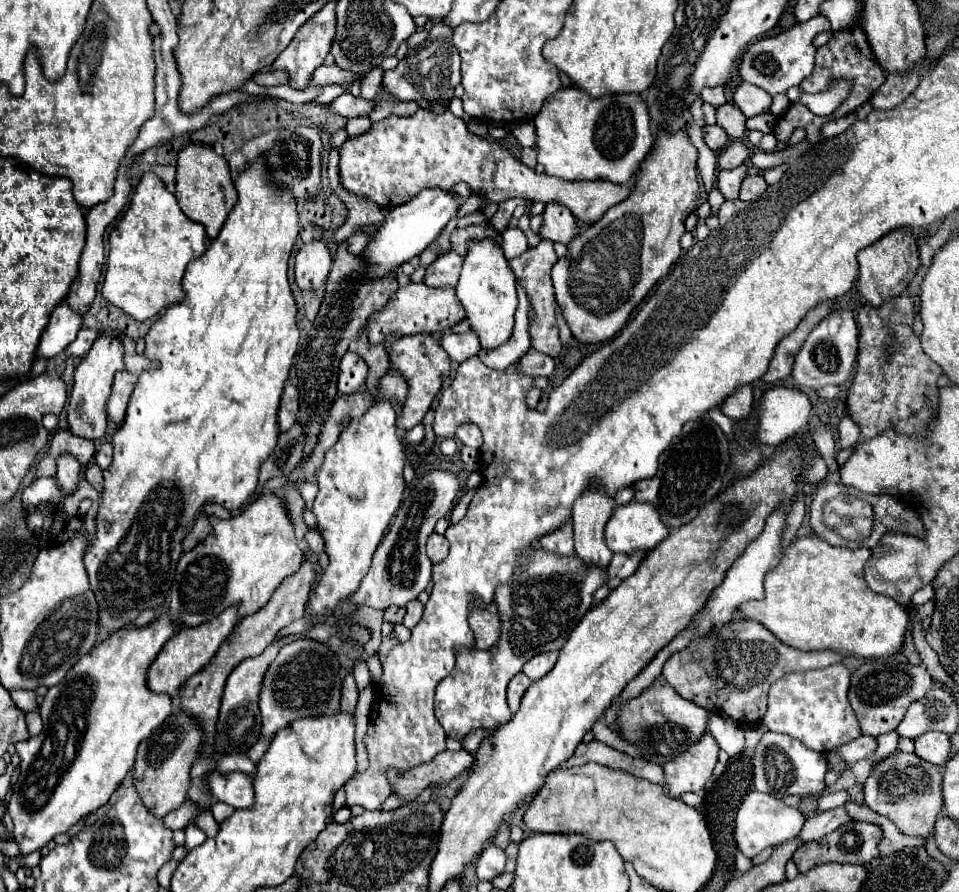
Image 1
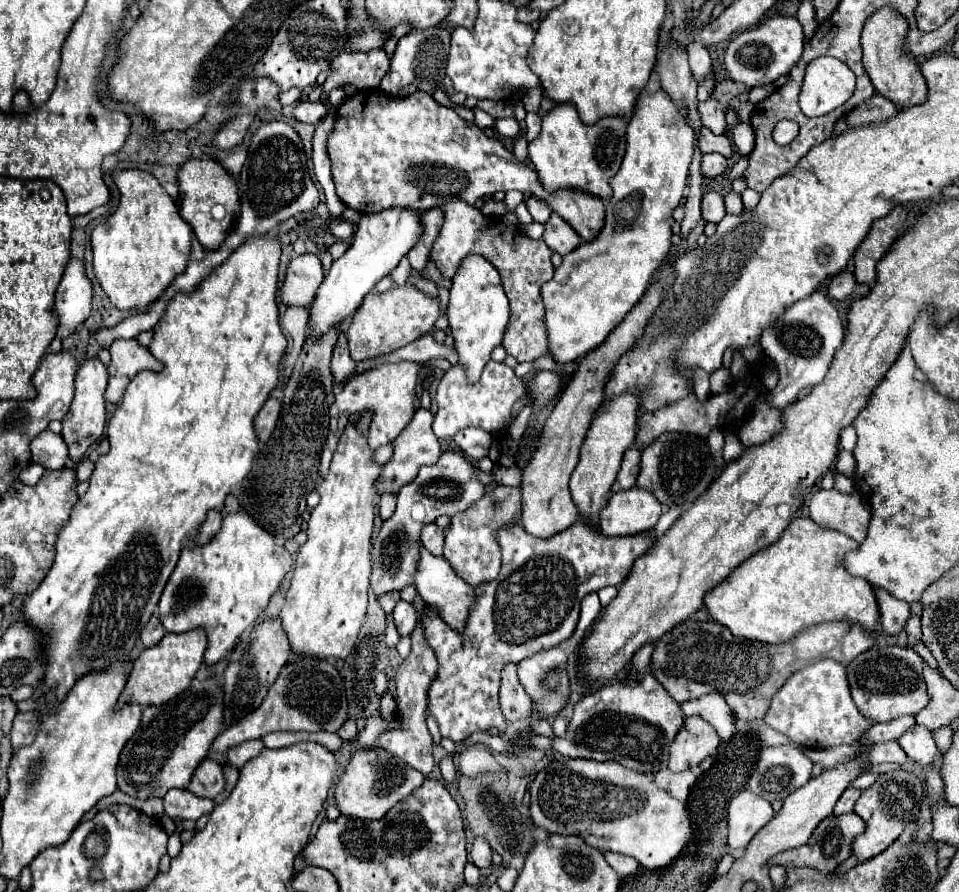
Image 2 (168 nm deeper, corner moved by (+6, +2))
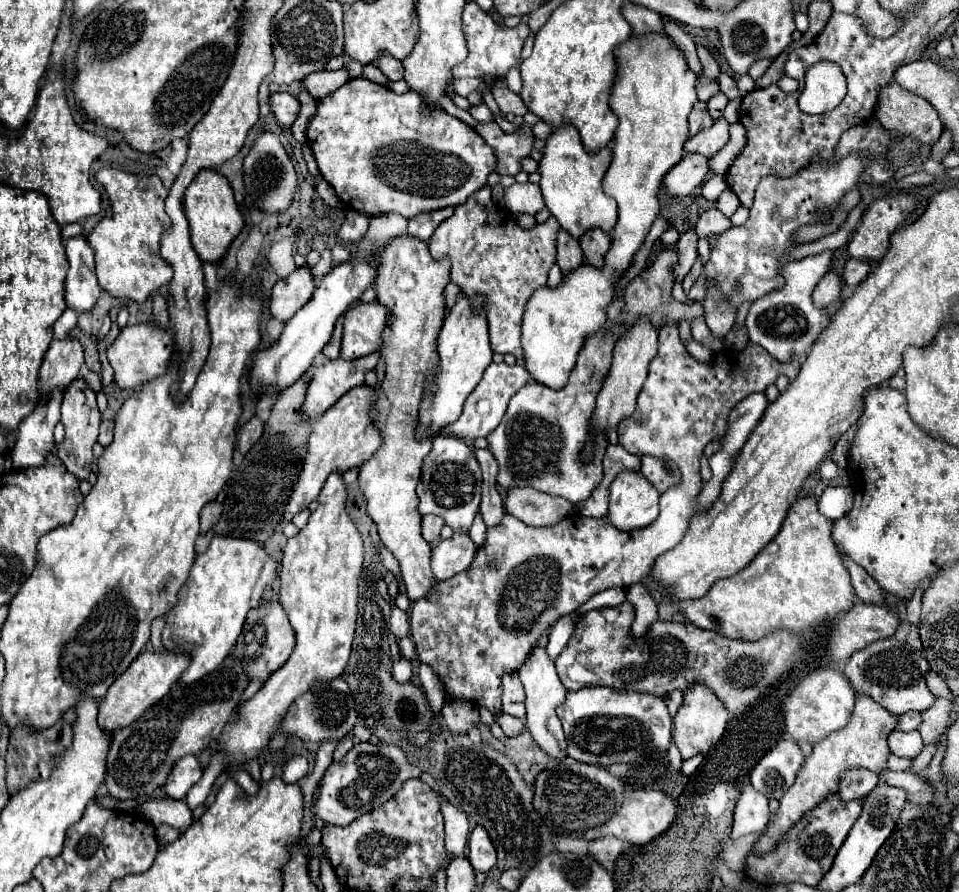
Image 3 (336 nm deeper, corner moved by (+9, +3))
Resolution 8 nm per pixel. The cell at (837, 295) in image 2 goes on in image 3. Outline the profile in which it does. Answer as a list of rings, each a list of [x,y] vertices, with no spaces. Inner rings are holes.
[[[849,258],[847,264],[845,264],[845,270],[843,270],[843,280],[845,280],[845,284],[847,284],[847,286],[857,286],[857,284],[861,284],[861,282],[867,278],[867,274],[869,274],[871,268],[873,268],[871,262],[859,262],[857,258]]]

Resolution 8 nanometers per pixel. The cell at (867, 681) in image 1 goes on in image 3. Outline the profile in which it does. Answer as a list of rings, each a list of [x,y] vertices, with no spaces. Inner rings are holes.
[[[895,638],[877,640],[865,646],[863,650],[855,652],[843,670],[853,690],[871,696],[877,704],[881,704],[883,708],[887,708],[891,714],[897,716],[911,710],[923,712],[933,706],[935,696],[929,692],[925,684],[927,672],[929,672],[929,662],[925,660],[923,650],[915,650],[907,642],[899,642]]]

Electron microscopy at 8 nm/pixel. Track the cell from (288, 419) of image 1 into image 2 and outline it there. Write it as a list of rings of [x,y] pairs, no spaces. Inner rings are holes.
[[[270,397],[270,399],[264,403],[264,407],[260,409],[260,413],[256,415],[254,425],[256,425],[256,435],[258,435],[260,441],[268,441],[268,439],[270,439],[276,423],[278,423],[280,409],[282,409],[280,399]]]

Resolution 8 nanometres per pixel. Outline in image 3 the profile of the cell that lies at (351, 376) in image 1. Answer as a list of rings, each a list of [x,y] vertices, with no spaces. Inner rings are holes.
[[[339,318],[339,322],[335,324],[335,330],[333,330],[331,340],[329,340],[327,346],[323,348],[323,354],[325,354],[327,358],[337,358],[337,356],[339,356],[339,348],[341,348],[341,334],[343,334],[343,318]]]

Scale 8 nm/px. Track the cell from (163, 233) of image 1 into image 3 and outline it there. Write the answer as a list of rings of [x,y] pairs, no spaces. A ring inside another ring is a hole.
[[[101,168],[95,174],[95,180],[105,188],[111,208],[107,216],[93,228],[89,236],[89,244],[95,250],[95,274],[105,292],[119,300],[145,302],[151,294],[155,294],[161,286],[165,286],[173,278],[171,266],[159,258],[159,240],[161,234],[169,228],[169,216],[165,214],[165,198],[169,190],[161,184],[159,176],[135,176],[117,168]]]

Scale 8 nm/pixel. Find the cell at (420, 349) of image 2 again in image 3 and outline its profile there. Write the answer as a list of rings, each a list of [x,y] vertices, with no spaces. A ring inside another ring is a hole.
[[[379,352],[369,354],[357,360],[325,358],[321,366],[315,366],[309,376],[309,386],[305,394],[305,402],[299,410],[301,418],[315,420],[327,408],[331,408],[345,392],[363,384],[363,376],[367,370],[373,370],[379,360]]]

